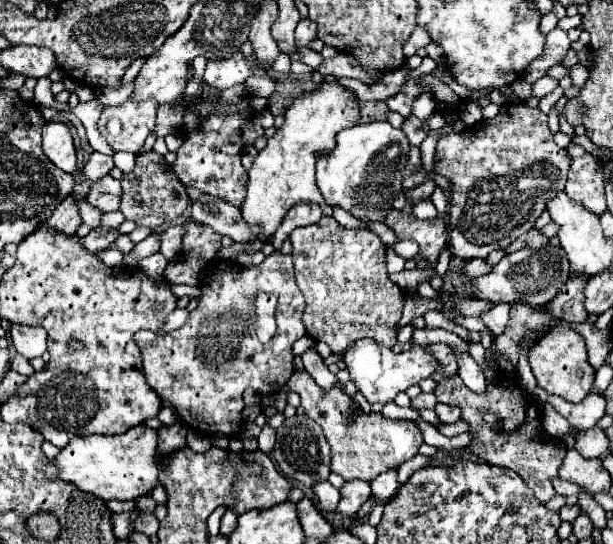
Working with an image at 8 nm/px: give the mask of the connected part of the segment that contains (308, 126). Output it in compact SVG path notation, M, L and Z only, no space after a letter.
M325 76L319 90L301 94L285 110L283 126L275 132L273 138L267 140L267 146L257 154L253 168L249 170L247 198L241 206L241 214L253 234L259 236L259 230L263 230L267 236L273 236L285 212L293 204L305 200L317 202L323 215L332 217L332 207L323 202L323 196L315 184L315 152L331 150L335 134L347 126L355 126L359 118L359 102L355 100L353 90L345 88L335 76Z

